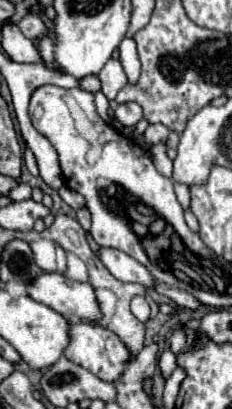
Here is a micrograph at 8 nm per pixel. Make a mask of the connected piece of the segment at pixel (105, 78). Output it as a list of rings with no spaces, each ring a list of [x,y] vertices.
[[[110,58],[104,64],[104,68],[100,70],[98,78],[100,78],[100,84],[102,84],[102,92],[106,94],[108,100],[112,100],[126,86],[126,82],[128,82],[122,64],[118,60],[114,60],[114,58]]]

